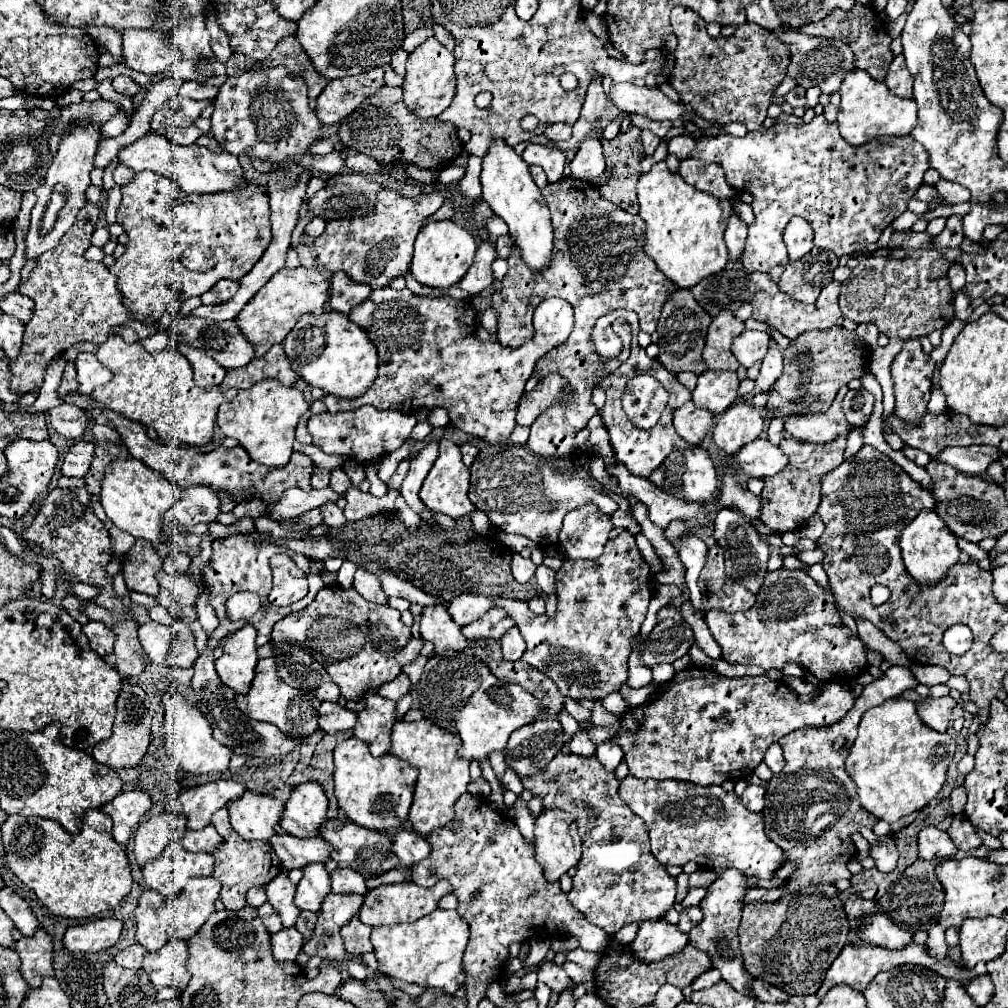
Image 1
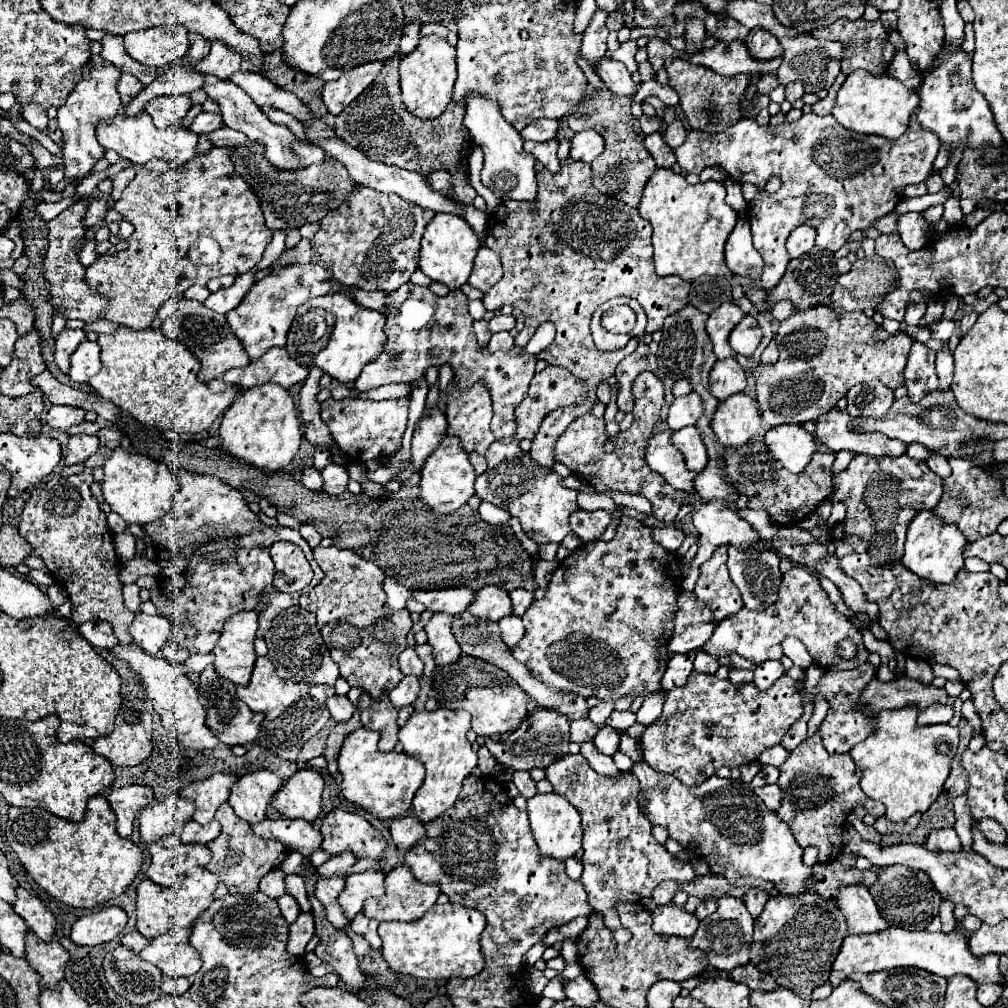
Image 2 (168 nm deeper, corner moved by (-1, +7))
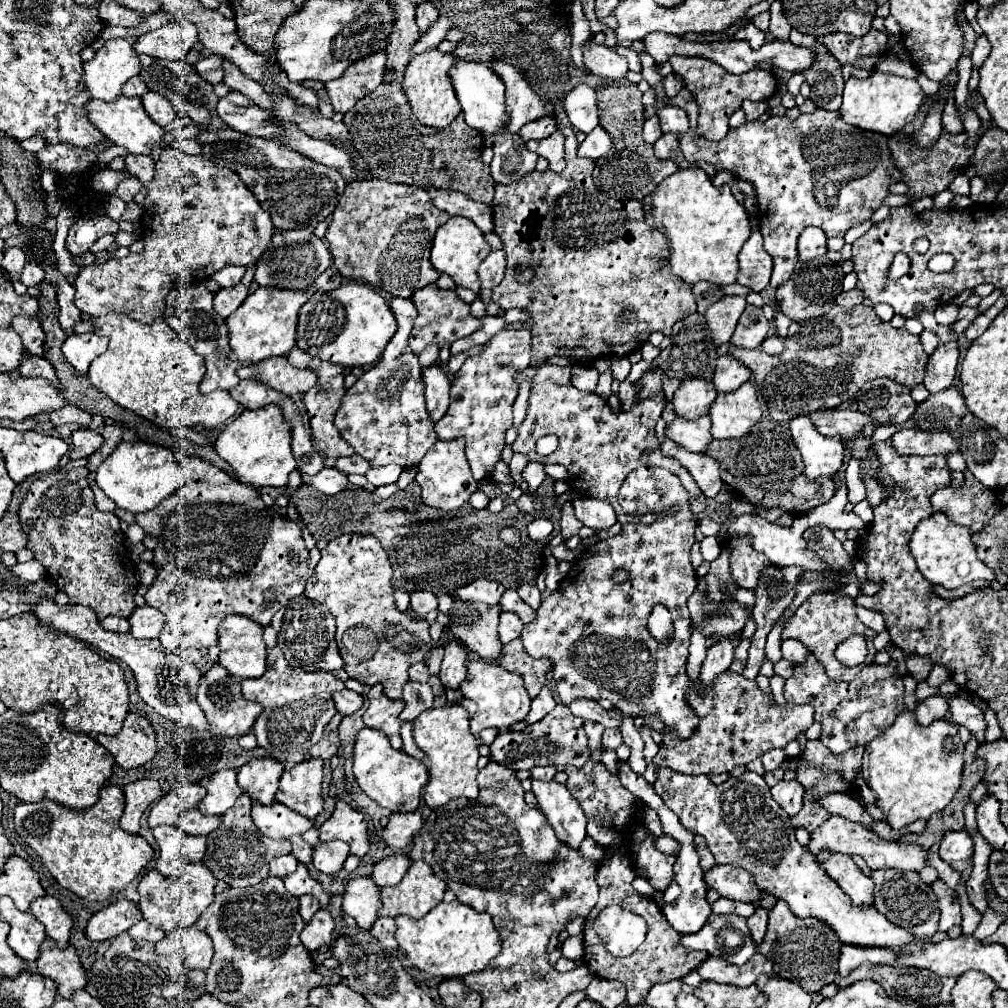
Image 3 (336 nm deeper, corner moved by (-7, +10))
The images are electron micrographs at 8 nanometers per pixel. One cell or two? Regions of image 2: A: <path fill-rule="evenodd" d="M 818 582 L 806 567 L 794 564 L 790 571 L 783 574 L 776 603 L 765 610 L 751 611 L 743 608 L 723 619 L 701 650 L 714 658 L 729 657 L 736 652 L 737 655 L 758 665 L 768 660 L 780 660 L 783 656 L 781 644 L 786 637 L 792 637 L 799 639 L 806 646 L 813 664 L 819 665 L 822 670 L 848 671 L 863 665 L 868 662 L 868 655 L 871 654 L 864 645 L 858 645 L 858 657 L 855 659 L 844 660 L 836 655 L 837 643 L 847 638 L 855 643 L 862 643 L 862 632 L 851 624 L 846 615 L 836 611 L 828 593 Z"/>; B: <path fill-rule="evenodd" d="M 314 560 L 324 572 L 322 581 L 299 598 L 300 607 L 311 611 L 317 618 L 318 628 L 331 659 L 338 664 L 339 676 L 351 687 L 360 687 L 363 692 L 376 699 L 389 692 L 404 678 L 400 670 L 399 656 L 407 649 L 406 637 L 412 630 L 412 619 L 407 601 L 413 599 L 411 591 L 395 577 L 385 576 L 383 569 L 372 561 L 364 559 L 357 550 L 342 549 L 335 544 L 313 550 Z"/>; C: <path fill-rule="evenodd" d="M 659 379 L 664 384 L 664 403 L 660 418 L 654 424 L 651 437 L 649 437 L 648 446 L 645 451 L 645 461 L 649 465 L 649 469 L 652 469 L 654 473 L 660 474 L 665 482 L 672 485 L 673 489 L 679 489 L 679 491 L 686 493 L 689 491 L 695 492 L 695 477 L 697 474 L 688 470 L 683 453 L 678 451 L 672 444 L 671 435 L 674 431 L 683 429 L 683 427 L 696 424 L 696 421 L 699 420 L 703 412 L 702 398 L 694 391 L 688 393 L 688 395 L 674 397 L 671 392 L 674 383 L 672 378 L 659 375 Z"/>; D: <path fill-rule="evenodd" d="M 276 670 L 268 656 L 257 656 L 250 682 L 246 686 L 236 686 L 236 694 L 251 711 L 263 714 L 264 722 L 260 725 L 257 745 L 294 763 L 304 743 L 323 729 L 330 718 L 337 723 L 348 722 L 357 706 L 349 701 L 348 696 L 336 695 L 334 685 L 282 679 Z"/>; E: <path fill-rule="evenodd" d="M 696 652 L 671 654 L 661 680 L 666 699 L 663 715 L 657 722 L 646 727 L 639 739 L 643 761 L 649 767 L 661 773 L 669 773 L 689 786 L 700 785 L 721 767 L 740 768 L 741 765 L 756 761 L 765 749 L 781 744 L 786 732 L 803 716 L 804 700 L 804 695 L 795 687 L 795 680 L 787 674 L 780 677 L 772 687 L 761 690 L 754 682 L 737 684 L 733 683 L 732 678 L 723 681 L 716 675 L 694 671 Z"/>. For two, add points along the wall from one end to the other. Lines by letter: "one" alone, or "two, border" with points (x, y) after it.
A: one
B: two, border (385, 576), (382, 588), (386, 595), (386, 602), (395, 609), (406, 608)
C: two, border (675, 397), (668, 406), (666, 416), (667, 425), (673, 431)
D: two, border (335, 694), (326, 701), (331, 717)
E: two, border (692, 669), (684, 684), (664, 691)

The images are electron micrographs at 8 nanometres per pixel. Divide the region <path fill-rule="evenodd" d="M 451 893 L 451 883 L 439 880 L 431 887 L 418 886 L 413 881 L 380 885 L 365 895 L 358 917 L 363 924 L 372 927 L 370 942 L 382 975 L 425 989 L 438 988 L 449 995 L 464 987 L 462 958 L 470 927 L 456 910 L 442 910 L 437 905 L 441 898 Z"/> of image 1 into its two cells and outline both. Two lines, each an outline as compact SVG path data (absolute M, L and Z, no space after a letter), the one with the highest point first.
M439 880L435 886L431 887L418 886L413 881L380 885L379 888L373 888L365 895L358 917L363 921L363 924L372 928L416 922L419 918L434 912L441 898L451 893L452 886L447 880Z
M438 908L419 918L416 922L396 925L383 925L372 928L370 942L373 952L379 962L380 973L386 977L398 978L405 982L417 984L423 988L438 988L445 994L453 995L458 988L464 987L465 973L462 967L462 958L470 936L470 927L467 922L457 914L456 910Z

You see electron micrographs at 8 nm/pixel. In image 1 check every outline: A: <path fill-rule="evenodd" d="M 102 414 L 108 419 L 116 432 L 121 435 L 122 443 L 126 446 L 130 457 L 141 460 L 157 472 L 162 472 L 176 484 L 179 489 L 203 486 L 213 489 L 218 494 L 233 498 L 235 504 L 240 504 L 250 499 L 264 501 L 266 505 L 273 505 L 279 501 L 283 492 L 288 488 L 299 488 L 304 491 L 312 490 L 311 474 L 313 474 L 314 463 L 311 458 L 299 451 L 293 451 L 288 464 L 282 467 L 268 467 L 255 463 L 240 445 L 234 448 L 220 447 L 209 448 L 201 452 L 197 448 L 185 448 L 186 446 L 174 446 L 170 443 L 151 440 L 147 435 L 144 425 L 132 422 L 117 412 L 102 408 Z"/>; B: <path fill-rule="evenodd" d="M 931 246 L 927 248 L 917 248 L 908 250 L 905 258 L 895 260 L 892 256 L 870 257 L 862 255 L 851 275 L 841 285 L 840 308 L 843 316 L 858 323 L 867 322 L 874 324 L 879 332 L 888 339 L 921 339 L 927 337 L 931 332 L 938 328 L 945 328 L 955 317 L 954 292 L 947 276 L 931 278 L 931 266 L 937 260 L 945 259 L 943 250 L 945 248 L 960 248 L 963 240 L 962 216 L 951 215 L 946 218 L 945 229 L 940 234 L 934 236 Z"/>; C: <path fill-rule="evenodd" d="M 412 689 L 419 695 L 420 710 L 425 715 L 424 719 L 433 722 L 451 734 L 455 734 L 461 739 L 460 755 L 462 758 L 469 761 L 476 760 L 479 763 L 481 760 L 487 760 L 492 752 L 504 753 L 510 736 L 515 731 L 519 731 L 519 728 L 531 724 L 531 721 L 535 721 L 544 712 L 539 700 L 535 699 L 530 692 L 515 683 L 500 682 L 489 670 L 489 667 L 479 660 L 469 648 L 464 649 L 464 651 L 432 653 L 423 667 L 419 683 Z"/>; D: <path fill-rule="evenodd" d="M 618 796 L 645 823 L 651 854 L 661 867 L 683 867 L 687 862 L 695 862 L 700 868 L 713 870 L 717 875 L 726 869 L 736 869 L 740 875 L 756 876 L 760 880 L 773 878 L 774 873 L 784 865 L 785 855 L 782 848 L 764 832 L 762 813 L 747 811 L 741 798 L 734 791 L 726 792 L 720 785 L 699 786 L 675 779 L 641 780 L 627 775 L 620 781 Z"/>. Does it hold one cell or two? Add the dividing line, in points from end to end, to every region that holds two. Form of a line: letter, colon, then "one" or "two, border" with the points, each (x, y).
A: one
B: one
C: one
D: one

